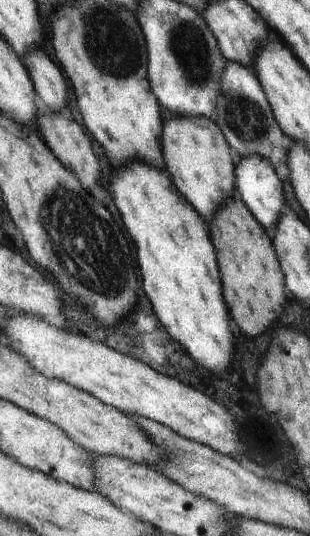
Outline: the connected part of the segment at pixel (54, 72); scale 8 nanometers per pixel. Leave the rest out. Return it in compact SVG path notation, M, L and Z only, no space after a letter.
M32 47L24 53L24 56L24 62L28 62L30 78L34 82L36 108L38 108L38 96L40 96L41 113L53 113L68 106L65 76L49 54L41 47Z

